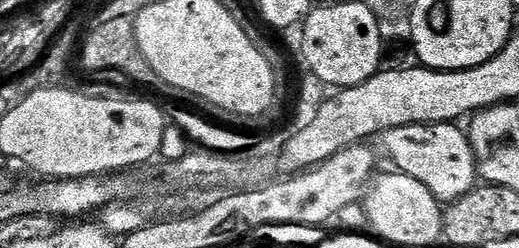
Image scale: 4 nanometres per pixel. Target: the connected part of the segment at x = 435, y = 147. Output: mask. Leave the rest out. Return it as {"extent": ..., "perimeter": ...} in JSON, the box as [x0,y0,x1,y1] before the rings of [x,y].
{"extent":[374,122,478,204],"perimeter":[[[427,122],[390,128],[376,135],[374,142],[379,153],[383,157],[385,154],[396,165],[393,167],[399,173],[414,176],[418,184],[426,184],[426,188],[430,188],[432,195],[441,204],[466,196],[478,185],[476,157],[468,143],[467,133],[459,125],[450,122]]]}

